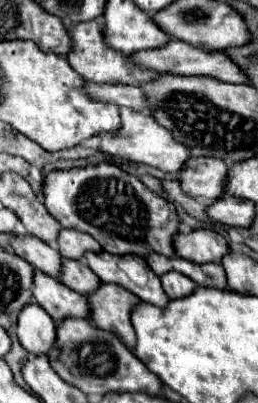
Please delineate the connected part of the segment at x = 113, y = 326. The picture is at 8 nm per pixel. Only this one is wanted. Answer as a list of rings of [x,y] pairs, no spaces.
[[[101,283],[93,293],[87,295],[89,299],[89,319],[105,331],[113,331],[129,349],[135,345],[133,325],[129,323],[131,307],[139,301],[131,291],[123,289],[121,285]]]

